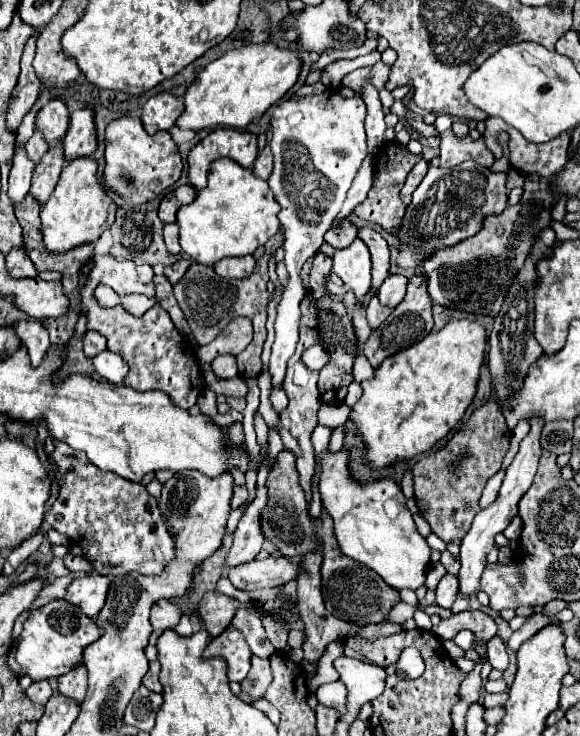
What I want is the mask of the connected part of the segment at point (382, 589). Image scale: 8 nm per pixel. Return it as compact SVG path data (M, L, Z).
M323 512L321 516L321 538L323 538L323 564L321 564L321 592L323 592L323 600L325 600L325 608L327 612L331 612L333 616L351 622L351 624L379 624L383 622L383 618L389 614L391 606L397 604L399 592L391 586L387 586L387 582L383 582L383 578L379 578L373 570L369 568L359 568L359 564L351 558L347 558L339 544L337 538L333 534L333 520L327 512Z

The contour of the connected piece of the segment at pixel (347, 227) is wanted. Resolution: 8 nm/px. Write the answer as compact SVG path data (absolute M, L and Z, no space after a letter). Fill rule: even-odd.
M347 220L341 226L337 226L325 234L325 242L329 246L333 246L335 250L343 250L343 248L351 246L351 242L355 238L357 238L357 228L353 224L349 224Z

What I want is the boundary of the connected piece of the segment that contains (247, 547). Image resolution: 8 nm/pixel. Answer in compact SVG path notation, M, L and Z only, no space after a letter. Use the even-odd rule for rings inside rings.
M265 486L257 488L255 500L247 508L247 512L241 516L239 526L233 534L233 546L225 560L225 564L229 568L255 560L257 552L261 550L263 534L261 534L261 526L259 526L259 514L265 508L265 498L267 498L267 488Z

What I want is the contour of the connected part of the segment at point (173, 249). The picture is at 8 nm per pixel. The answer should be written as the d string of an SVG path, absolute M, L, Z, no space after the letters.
M165 224L163 236L165 236L167 250L171 254L179 254L181 252L181 246L179 246L179 226L177 224Z

